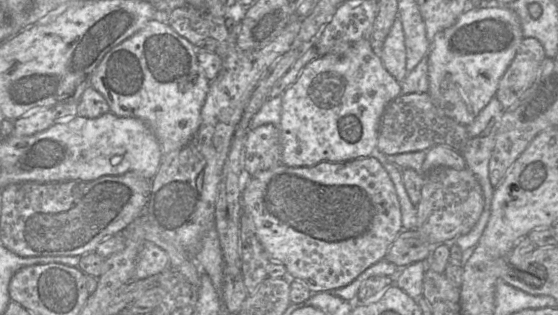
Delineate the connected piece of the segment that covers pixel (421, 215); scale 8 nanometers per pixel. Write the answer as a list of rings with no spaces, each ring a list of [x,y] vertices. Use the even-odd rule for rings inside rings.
[[[437,167],[423,174],[421,198],[417,205],[415,229],[431,245],[454,244],[457,237],[468,234],[478,222],[484,210],[481,186],[467,168],[457,170]]]

